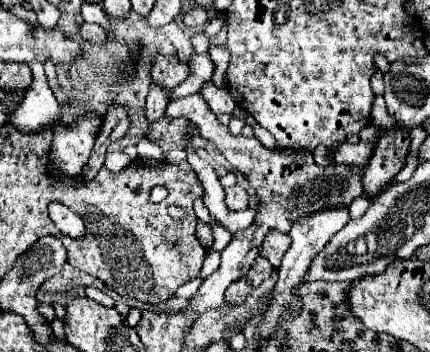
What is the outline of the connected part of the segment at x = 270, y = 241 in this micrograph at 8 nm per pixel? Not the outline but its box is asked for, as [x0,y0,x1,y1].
[261,232,291,268]

